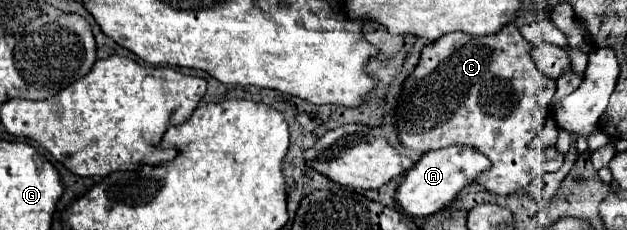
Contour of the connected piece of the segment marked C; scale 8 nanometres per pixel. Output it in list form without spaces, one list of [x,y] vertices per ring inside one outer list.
[[[519,31],[473,37],[447,33],[421,51],[413,73],[403,81],[395,109],[395,127],[403,147],[427,153],[449,145],[471,145],[489,157],[491,167],[475,183],[495,195],[525,189],[535,177],[557,171],[563,155],[553,147],[535,151],[529,143],[537,137],[549,115],[555,83],[527,57],[527,41]]]

